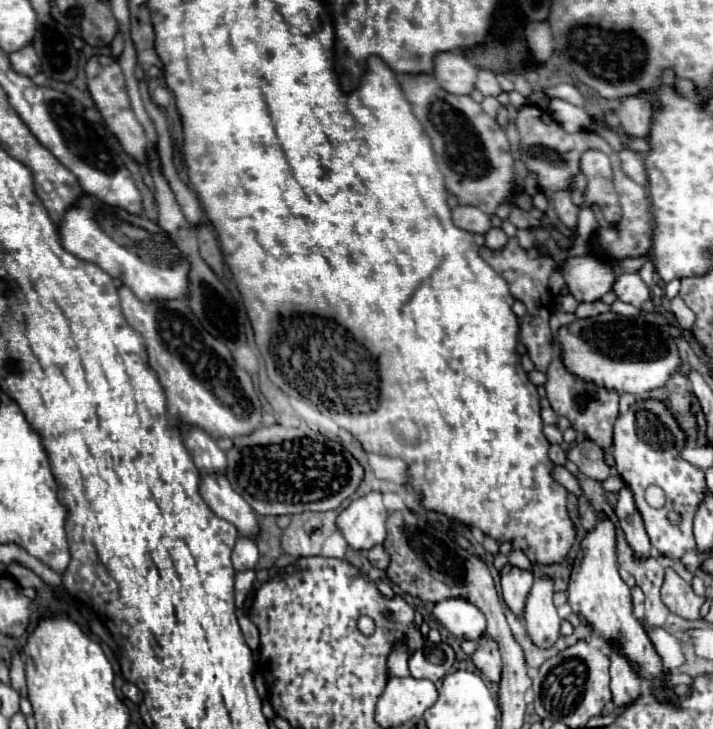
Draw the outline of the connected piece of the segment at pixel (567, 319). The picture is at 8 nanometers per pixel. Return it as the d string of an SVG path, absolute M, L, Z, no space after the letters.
M554 312L554 314L550 316L550 328L552 328L552 332L558 332L562 326L568 326L568 324L572 324L574 320L576 320L574 314L568 314L568 312Z

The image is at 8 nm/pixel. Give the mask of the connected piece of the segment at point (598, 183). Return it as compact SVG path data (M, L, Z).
M588 150L584 152L580 166L582 174L588 178L588 188L584 192L584 206L592 202L600 204L606 222L616 224L620 220L620 208L618 208L618 194L614 192L612 184L612 168L608 156L598 150Z

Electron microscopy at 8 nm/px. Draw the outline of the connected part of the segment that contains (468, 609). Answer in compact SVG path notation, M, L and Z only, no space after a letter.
M450 598L438 602L432 608L432 614L456 638L478 640L486 630L484 614L480 614L476 606L472 606L468 600L462 598Z

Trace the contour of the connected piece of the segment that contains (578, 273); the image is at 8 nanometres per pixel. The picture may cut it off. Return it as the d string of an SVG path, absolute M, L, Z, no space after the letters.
M592 254L568 258L560 266L560 272L570 288L570 294L578 302L600 300L608 290L612 290L616 278L612 268Z

